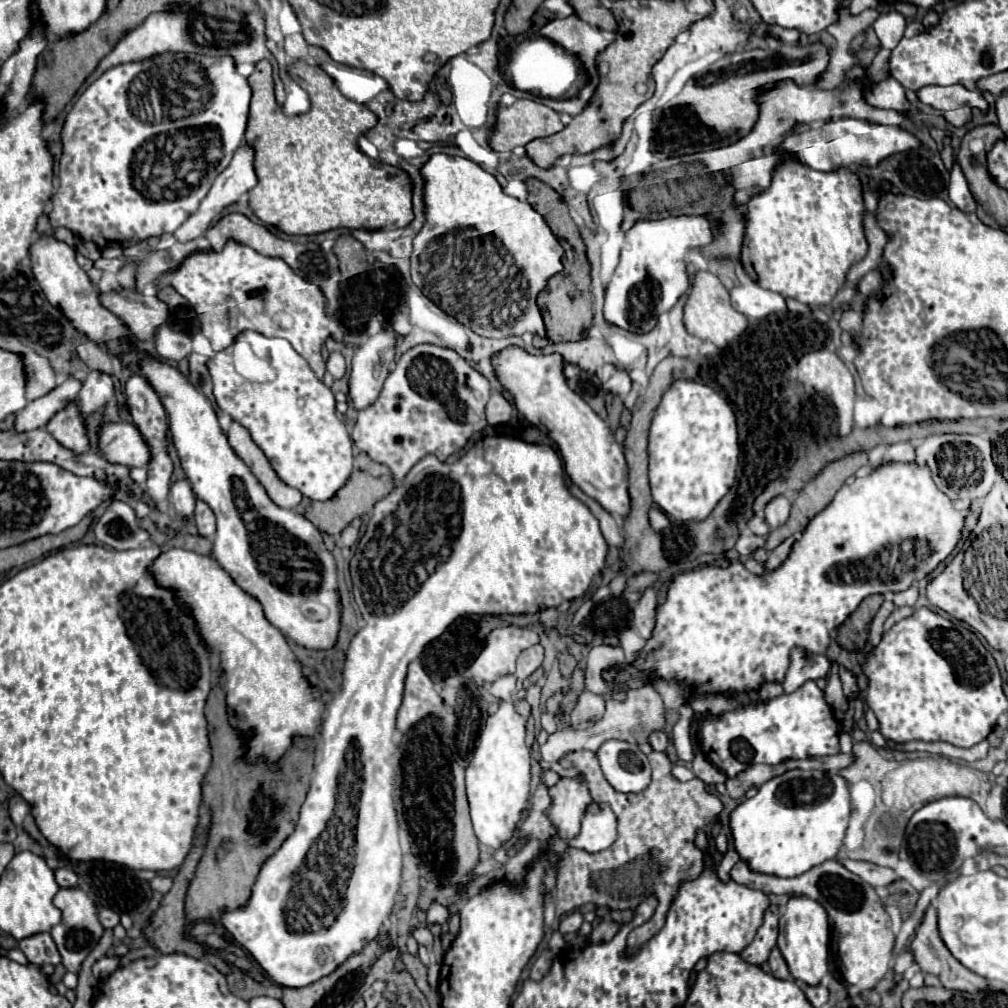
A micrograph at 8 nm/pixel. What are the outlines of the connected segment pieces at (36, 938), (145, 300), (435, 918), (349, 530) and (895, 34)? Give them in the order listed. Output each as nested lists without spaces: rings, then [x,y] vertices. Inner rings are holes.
[[[49,932],[33,934],[29,938],[19,940],[19,948],[27,956],[27,960],[33,962],[33,964],[39,964],[39,966],[53,964],[53,966],[57,966],[61,962],[61,956],[59,956],[57,946],[55,946]]]
[[[121,288],[119,292],[103,292],[99,294],[99,302],[113,312],[117,318],[123,320],[123,324],[129,330],[129,336],[135,340],[151,340],[155,336],[155,330],[167,320],[167,304],[161,302],[157,296],[143,296],[141,292],[133,288]]]
[[[433,902],[433,904],[429,906],[429,910],[427,910],[427,922],[445,924],[445,922],[447,922],[447,918],[449,918],[449,912],[447,912],[447,908],[445,908],[443,904]]]
[[[355,518],[343,532],[341,538],[337,540],[337,546],[353,546],[359,540],[359,528],[361,528],[361,518]]]
[[[891,10],[887,14],[881,14],[875,24],[873,24],[873,30],[877,34],[877,38],[881,40],[881,46],[883,48],[889,48],[893,50],[899,40],[903,38],[903,32],[905,32],[905,26],[907,26],[907,20],[901,12],[897,10]]]

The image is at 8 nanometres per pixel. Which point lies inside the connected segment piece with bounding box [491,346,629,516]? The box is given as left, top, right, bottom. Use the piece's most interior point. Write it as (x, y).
(594, 461)

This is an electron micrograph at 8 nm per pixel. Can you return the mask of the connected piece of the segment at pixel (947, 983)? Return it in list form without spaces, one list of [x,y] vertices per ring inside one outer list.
[[[929,904],[925,918],[923,918],[923,924],[919,926],[919,930],[917,930],[915,938],[911,940],[909,948],[913,950],[915,960],[921,966],[921,970],[935,974],[945,988],[959,990],[959,992],[971,992],[971,994],[977,994],[977,992],[989,988],[989,982],[985,978],[981,978],[979,974],[975,974],[969,968],[965,968],[963,964],[959,964],[959,960],[955,960],[955,956],[951,956],[951,952],[947,952],[947,946],[943,944],[943,940],[939,936],[939,928],[937,928],[937,908],[935,908],[935,904]]]

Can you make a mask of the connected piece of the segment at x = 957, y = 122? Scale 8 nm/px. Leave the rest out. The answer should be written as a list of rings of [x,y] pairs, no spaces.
[[[959,108],[959,110],[951,110],[951,112],[943,112],[943,118],[949,122],[949,124],[953,124],[953,126],[957,126],[957,128],[961,128],[961,126],[965,126],[969,120],[971,120],[971,108]]]

